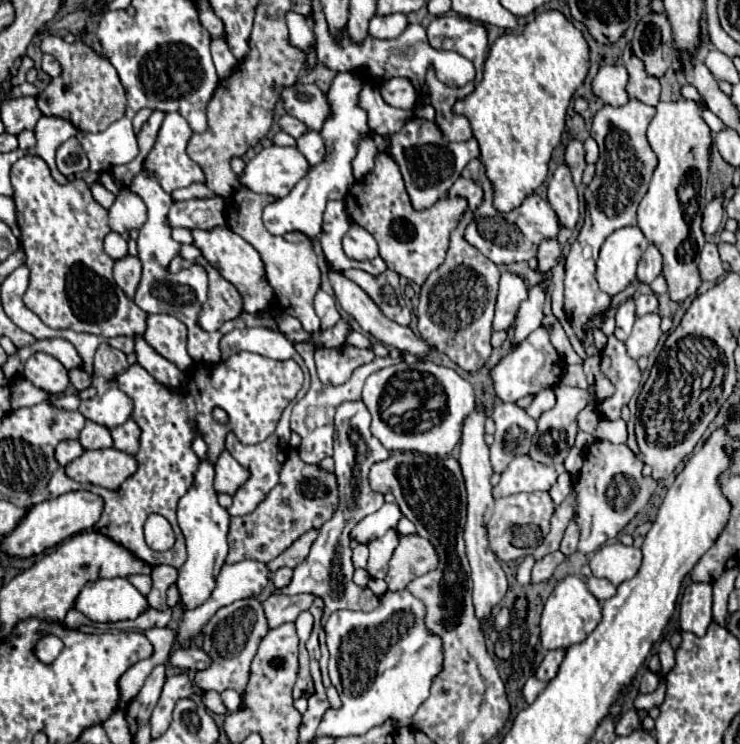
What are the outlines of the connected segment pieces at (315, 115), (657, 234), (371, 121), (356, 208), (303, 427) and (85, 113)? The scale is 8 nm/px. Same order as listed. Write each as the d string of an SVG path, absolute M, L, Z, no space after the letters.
M294 84L282 90L286 112L302 120L310 130L320 130L328 118L328 96L316 84Z
M678 100L676 104L658 104L656 116L648 126L648 142L652 150L658 156L658 166L654 170L654 176L650 180L650 188L640 202L638 208L638 228L644 232L644 236L654 242L662 256L664 256L664 278L668 282L668 294L674 302L684 302L690 294L696 294L698 286L702 284L700 272L696 272L696 260L700 248L704 248L704 232L702 232L702 212L706 206L706 184L708 184L708 172L710 172L710 148L714 144L714 136L710 126L702 118L702 108L706 108L706 102L702 100L702 106L696 100Z
M364 82L364 88L360 92L360 106L368 112L368 126L372 132L388 138L392 136L392 132L400 132L400 128L414 118L414 110L400 110L400 108L392 108L388 106L378 88L370 82Z
M386 148L378 150L374 170L348 190L344 204L350 220L376 238L380 256L388 268L416 282L418 286L422 286L428 274L436 270L436 264L442 264L442 258L448 250L450 232L458 226L458 222L464 218L464 212L468 210L468 202L460 196L440 198L432 208L424 210L412 208L400 168L396 168L396 160L388 156Z
M308 340L308 342L294 342L294 348L298 350L298 354L304 358L308 370L310 370L310 378L312 378L312 384L310 384L310 390L308 394L296 402L294 410L292 410L292 418L290 418L290 428L294 432L300 434L302 438L302 444L298 448L298 454L300 458L306 462L306 464L320 464L324 458L332 456L332 444L334 444L334 414L336 414L336 408L342 404L342 402L348 402L348 400L360 400L360 392L362 392L362 386L364 386L364 380L372 374L372 372L378 372L380 368L392 364L390 358L376 358L374 362L370 364L364 364L360 368L354 370L352 378L348 382L344 382L342 386L330 386L330 384L324 384L320 382L318 378L318 372L316 372L316 364L314 364L314 352L316 352L316 346Z
M46 36L40 48L42 52L52 54L62 66L62 74L58 78L52 78L46 90L36 98L42 114L70 120L78 130L86 132L100 132L124 116L126 93L120 78L116 76L116 68L112 68L112 64L108 64L104 56L96 54L82 40L68 44L58 36Z

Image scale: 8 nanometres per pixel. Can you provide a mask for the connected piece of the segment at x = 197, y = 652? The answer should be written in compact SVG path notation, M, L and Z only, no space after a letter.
M180 648L170 658L172 666L178 666L182 670L204 670L212 662L212 658L202 648Z

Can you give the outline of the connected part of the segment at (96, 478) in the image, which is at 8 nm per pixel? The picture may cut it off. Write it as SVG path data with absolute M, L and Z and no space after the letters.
M116 448L86 450L80 458L66 466L66 474L78 482L116 490L128 476L136 474L136 458Z

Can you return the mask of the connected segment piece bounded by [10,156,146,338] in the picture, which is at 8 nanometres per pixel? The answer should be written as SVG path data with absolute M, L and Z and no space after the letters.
M38 156L20 158L10 172L14 186L14 204L18 228L22 232L22 246L26 254L26 266L30 268L30 286L24 294L24 304L50 328L70 328L76 332L90 332L102 338L116 336L142 336L146 328L146 312L140 310L114 282L114 260L104 252L104 238L110 232L108 212L92 198L84 180L68 182L60 186L52 176L44 160Z

